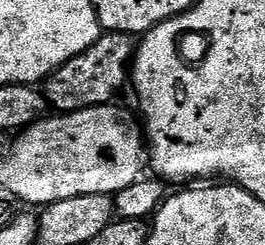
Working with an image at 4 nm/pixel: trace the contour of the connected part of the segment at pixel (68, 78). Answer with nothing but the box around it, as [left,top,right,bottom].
[43,32,135,114]

